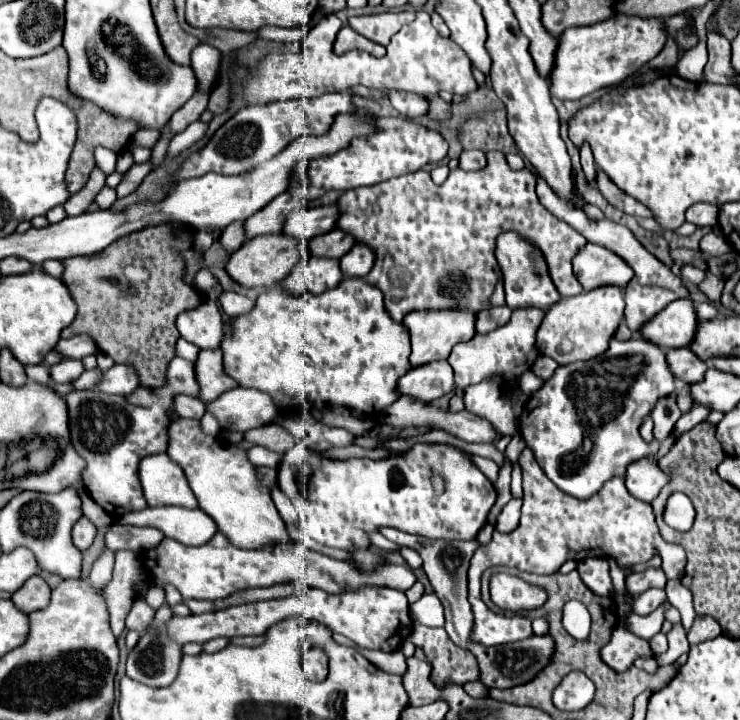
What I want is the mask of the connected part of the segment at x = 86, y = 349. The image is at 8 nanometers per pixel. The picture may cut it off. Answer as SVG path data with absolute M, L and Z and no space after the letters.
M80 334L80 336L74 336L74 338L70 338L70 340L60 340L56 346L54 346L54 350L60 354L60 356L74 356L74 358L78 358L78 356L88 356L88 354L96 354L98 352L98 348L96 348L96 344L86 336L86 334Z

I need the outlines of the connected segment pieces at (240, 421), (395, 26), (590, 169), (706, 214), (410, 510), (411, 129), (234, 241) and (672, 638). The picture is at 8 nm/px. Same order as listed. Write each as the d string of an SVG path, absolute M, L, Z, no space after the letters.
M240 386L210 402L208 410L220 420L222 428L236 432L270 424L278 414L270 394Z
M398 12L398 14L374 14L374 16L358 16L350 18L348 24L352 30L362 34L364 38L386 46L404 24L410 24L414 20L414 12Z
M584 146L580 150L580 158L582 158L582 170L584 170L584 176L586 176L586 182L594 184L596 182L596 164L594 164L593 154L588 146Z
M694 204L686 210L686 220L704 228L704 226L716 226L718 224L718 208L714 204Z
M298 440L298 444L284 452L282 454L282 462L280 462L280 472L284 468L294 468L296 464L302 464L306 468L312 470L312 474L308 476L308 482L306 482L306 490L304 490L304 496L306 496L306 504L304 504L304 510L300 512L300 526L302 530L314 538L316 542L320 544L326 544L326 546L332 546L332 548L340 548L340 550L350 550L352 546L356 548L368 548L370 546L370 540L366 536L366 532L370 530L378 530L378 526L392 526L392 528L398 528L402 532L408 532L408 534L420 534L420 536L426 536L426 538L444 538L444 540L472 540L476 538L478 530L486 524L486 516L490 512L490 508L494 506L496 502L496 488L494 484L480 472L480 468L472 462L470 454L456 448L456 446L450 446L450 444L416 444L414 448L406 450L406 452L400 452L400 454L392 454L388 458L382 458L382 460L370 460L370 458L350 458L350 460L328 460L328 458L322 458L314 452L308 452L304 458L302 458L302 442Z
M378 118L378 134L372 138L356 138L350 148L310 162L310 170L302 176L314 186L326 190L352 190L362 184L378 184L394 176L416 172L424 166L434 166L446 156L446 152L448 142L440 136L440 132L410 118Z
M232 222L230 226L226 226L226 228L222 230L220 244L222 244L226 250L234 252L234 250L238 250L238 248L240 248L244 242L246 242L244 222Z
M674 624L674 628L668 632L668 642L670 642L670 648L668 648L664 654L656 656L656 662L658 662L660 666L674 664L674 662L676 662L682 654L686 654L688 648L690 648L690 644L688 644L688 640L686 640L686 632L684 632L684 628L682 628L680 624Z

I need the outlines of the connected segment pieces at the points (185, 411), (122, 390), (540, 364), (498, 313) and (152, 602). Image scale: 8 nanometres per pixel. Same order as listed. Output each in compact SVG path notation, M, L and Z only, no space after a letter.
M174 396L174 410L178 416L182 418L202 418L206 412L206 404L200 398L194 396Z
M124 364L124 366L112 366L108 372L100 376L100 382L96 386L98 390L106 394L118 394L118 396L128 396L136 388L140 388L140 378L134 370L134 366Z
M540 356L538 360L536 360L536 364L534 364L534 374L538 376L538 378L542 378L542 380L548 380L548 378L552 378L552 374L554 374L554 370L558 368L558 364L556 364L556 360L552 360L552 358L548 358L548 356Z
M494 306L494 308L488 308L488 310L482 310L478 314L478 322L476 322L476 332L480 334L486 334L486 332L492 332L494 328L506 324L510 320L510 308L508 306Z
M151 586L144 599L154 610L157 610L165 602L165 592L161 588Z

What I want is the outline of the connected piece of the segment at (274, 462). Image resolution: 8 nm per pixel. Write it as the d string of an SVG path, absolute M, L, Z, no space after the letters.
M252 446L248 450L248 458L254 466L270 466L270 468L278 468L278 462L280 462L280 454L272 452L272 450L266 450L262 446Z

